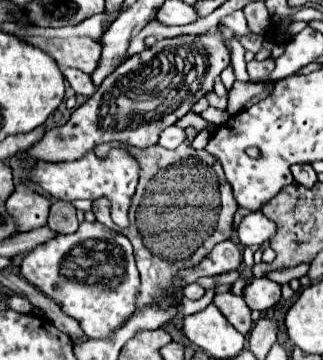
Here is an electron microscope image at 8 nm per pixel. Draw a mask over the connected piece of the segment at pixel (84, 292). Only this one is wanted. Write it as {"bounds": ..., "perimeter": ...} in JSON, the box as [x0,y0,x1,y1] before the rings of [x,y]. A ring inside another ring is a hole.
{"bounds":[20,222,140,340],"perimeter":[[[82,222],[74,234],[62,234],[36,246],[24,256],[20,274],[52,298],[64,314],[76,318],[88,338],[110,340],[112,332],[136,312],[140,274],[134,262],[132,244],[124,234],[118,234],[100,222]],[[110,280],[118,280],[118,284],[108,288]]]}

